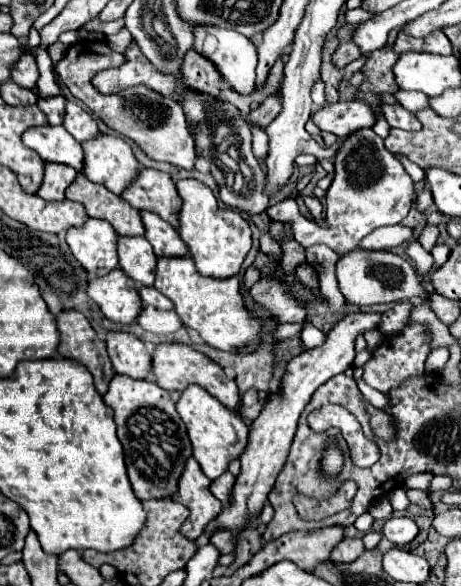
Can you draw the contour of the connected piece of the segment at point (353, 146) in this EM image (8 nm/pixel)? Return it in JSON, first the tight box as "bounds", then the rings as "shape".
{"bounds":[267,128,415,256],"shape":[[[361,128],[361,132],[343,138],[335,154],[335,178],[327,190],[325,224],[307,220],[300,215],[298,204],[293,198],[277,202],[275,206],[269,208],[267,214],[279,222],[291,220],[295,240],[303,248],[325,244],[333,252],[343,256],[355,250],[359,242],[375,228],[399,224],[407,216],[413,204],[413,196],[415,196],[413,180],[399,162],[399,158],[385,148],[383,138],[377,136],[371,128]]]}

